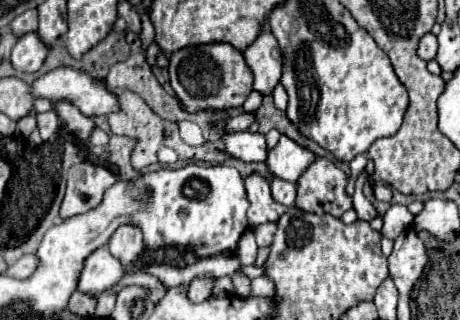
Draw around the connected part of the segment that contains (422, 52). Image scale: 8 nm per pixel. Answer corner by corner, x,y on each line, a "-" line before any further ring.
426,33
426,35
420,39
416,51
418,51
418,57
422,57
424,61
434,59
434,57
436,57
436,51
438,51
438,41
436,41
436,37
434,37
432,33

